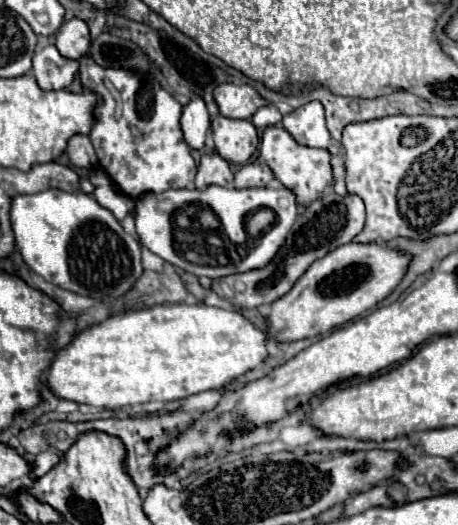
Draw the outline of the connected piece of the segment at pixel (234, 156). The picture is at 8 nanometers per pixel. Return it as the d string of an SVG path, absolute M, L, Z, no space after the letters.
M214 119L212 129L218 153L222 153L222 157L226 157L230 163L244 165L252 159L260 145L260 137L252 121Z

